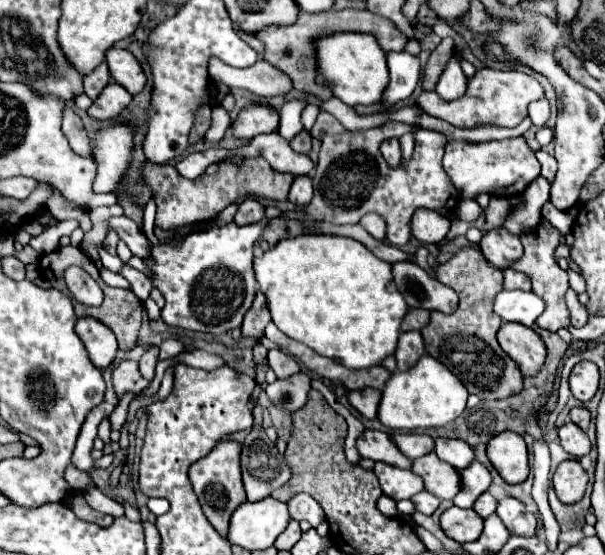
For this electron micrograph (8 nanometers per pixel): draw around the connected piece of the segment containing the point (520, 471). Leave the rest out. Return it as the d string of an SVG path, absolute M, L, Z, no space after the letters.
M500 432L488 442L488 458L508 484L520 484L528 478L528 452L520 434Z

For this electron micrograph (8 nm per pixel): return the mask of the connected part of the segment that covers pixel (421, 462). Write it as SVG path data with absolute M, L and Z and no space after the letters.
M434 452L416 458L412 472L422 476L428 492L442 500L452 500L460 490L460 474L454 466L442 462Z

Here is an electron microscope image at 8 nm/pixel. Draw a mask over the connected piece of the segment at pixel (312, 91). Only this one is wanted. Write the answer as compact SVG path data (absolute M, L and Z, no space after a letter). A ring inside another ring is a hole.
M300 10L298 20L292 26L270 26L270 28L262 28L256 38L264 44L264 60L270 62L274 68L282 70L290 80L294 90L316 96L318 100L328 100L332 98L330 88L322 86L316 80L316 50L314 50L314 42L318 40L318 36L322 38L324 34L336 34L336 32L362 32L362 34L372 34L376 36L380 48L384 52L390 50L404 50L406 46L406 38L402 36L402 32L394 26L392 20L372 14L370 10L328 10L328 12L318 12L318 14L310 14Z

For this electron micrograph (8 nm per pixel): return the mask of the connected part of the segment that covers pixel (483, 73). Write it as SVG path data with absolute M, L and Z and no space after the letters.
M482 68L482 70L476 70L476 74L472 78L468 78L466 94L462 98L444 102L438 98L436 92L422 92L416 100L416 104L426 114L442 118L458 128L476 128L476 126L514 128L528 116L528 104L534 100L540 100L542 96L544 96L542 86L528 74Z

